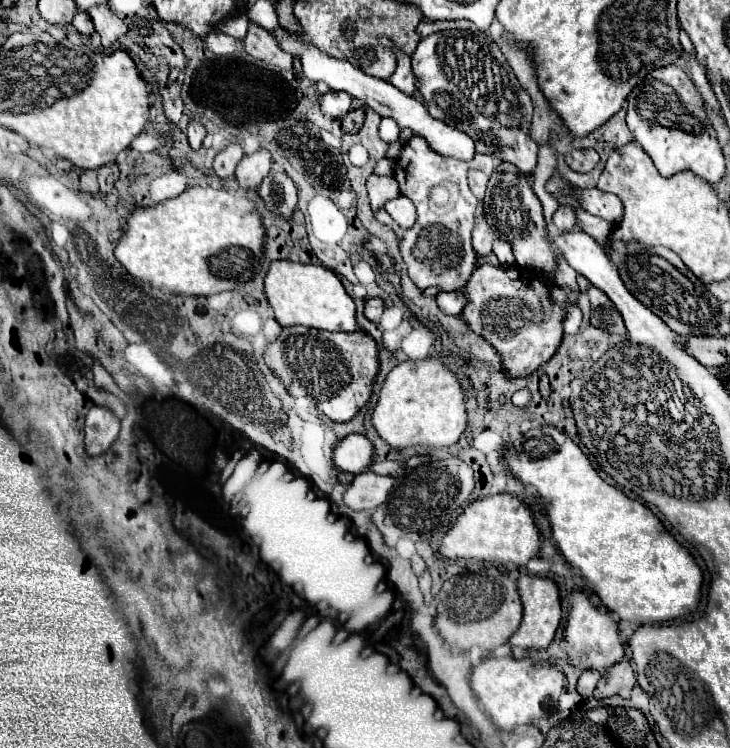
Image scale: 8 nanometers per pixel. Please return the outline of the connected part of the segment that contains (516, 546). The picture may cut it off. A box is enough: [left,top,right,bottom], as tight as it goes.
[440,493,540,565]

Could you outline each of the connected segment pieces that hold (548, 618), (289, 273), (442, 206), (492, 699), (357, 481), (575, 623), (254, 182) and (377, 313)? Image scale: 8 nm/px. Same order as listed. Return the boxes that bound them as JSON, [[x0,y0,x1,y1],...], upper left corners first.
[[510,573,562,649],[266,261,356,331],[374,137,496,291],[470,655,564,731],[344,471,394,511],[566,593,624,669],[236,149,272,189],[364,297,386,321]]

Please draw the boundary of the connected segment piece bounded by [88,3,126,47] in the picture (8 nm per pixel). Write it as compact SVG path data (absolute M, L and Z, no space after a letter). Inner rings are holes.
M108 3L92 5L92 7L88 9L88 13L90 13L90 19L92 19L92 23L94 23L96 33L102 37L102 45L104 45L104 47L110 47L114 41L118 41L120 35L126 33L124 21L110 11Z

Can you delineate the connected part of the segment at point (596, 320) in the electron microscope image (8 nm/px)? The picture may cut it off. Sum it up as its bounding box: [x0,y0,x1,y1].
[578,275,626,337]

